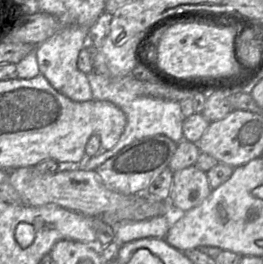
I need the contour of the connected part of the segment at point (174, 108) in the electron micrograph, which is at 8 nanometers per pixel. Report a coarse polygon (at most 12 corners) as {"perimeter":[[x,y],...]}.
{"perimeter":[[87,74],[93,99],[126,115],[113,148],[58,171],[95,170],[145,137],[184,139],[179,102],[139,97],[108,78]]}

